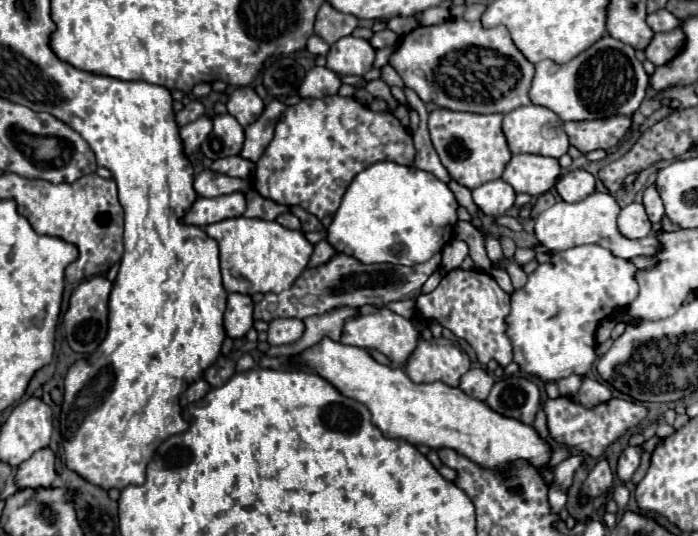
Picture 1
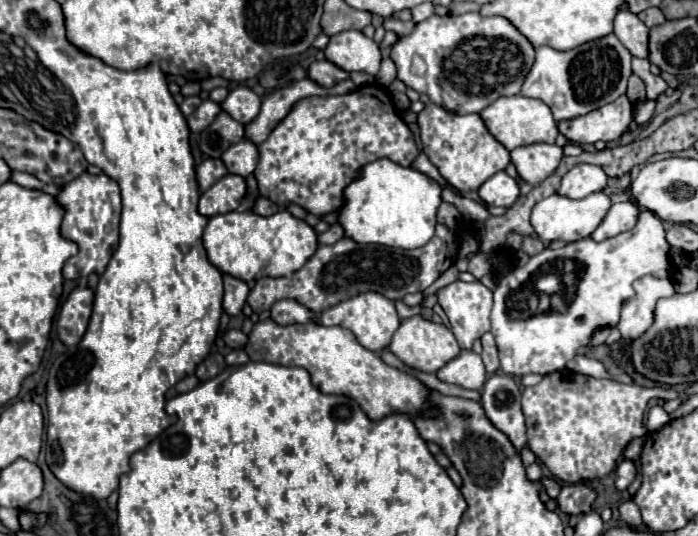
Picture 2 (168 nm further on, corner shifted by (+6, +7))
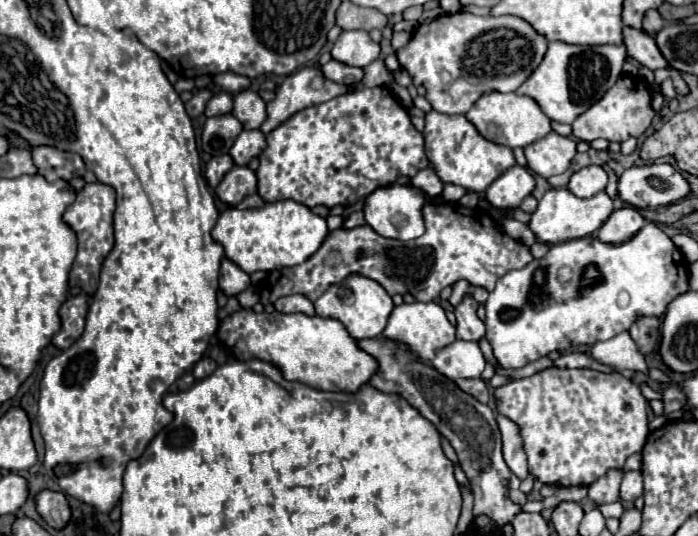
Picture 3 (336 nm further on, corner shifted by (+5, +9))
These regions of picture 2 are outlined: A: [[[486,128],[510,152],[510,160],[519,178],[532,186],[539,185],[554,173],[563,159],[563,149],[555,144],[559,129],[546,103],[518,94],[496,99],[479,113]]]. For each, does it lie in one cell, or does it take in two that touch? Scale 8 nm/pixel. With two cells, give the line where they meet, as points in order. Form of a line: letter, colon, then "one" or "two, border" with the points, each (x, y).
A: two, border (554, 144), (533, 142), (516, 146), (510, 152)

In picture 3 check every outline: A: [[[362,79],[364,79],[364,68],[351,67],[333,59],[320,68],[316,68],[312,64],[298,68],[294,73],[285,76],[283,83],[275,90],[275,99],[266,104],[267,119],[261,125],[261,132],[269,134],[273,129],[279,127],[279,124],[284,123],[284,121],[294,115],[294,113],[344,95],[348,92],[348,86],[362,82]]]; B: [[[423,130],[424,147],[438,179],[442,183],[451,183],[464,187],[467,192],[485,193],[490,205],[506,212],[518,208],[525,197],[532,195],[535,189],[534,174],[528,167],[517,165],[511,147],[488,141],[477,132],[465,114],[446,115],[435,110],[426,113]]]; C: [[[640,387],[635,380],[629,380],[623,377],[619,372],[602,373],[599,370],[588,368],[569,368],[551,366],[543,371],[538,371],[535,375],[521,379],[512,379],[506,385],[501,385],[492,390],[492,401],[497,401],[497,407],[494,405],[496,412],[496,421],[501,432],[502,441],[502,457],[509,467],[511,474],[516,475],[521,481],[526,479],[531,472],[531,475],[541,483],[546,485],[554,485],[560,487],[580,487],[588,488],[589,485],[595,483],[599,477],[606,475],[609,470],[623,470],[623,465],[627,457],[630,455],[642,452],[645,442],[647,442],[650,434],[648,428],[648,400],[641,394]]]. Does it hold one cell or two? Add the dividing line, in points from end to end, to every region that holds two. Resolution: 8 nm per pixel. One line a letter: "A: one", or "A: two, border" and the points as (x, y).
A: two, border (320, 68), (319, 70), (327, 78), (347, 86)
B: two, border (516, 164), (507, 168), (485, 192)
C: two, border (496, 414), (503, 414), (518, 428), (529, 471)

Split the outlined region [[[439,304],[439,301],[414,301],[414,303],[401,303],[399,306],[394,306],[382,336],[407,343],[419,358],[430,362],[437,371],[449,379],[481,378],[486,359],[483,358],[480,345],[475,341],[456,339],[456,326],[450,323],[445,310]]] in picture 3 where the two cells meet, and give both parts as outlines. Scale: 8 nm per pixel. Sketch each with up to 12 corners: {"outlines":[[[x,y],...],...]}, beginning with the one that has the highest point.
{"outlines":[[[439,301],[394,306],[382,336],[430,362],[456,341]],[[456,339],[430,364],[452,380],[478,379],[478,342]]]}

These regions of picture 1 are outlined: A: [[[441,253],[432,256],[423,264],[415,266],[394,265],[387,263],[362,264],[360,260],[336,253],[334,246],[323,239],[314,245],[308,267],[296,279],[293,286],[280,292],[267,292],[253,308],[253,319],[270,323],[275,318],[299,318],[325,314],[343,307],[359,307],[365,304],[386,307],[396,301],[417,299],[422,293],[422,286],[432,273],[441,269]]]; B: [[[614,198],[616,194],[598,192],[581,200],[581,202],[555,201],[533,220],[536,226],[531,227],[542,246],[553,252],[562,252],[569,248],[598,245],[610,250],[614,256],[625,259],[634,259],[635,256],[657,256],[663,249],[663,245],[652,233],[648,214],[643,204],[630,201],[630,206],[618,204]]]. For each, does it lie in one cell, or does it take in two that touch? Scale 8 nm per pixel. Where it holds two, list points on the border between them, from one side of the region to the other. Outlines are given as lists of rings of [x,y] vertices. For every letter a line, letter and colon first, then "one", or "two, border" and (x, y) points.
A: two, border (335, 253), (324, 263), (315, 267), (308, 267)
B: two, border (622, 205), (616, 218), (617, 230), (622, 235), (629, 239), (635, 239), (651, 233)

